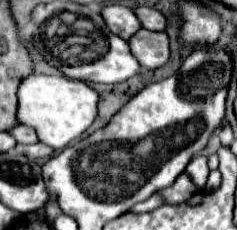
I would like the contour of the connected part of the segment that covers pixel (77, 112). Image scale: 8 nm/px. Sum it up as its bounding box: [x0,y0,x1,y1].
[16,74,98,150]

